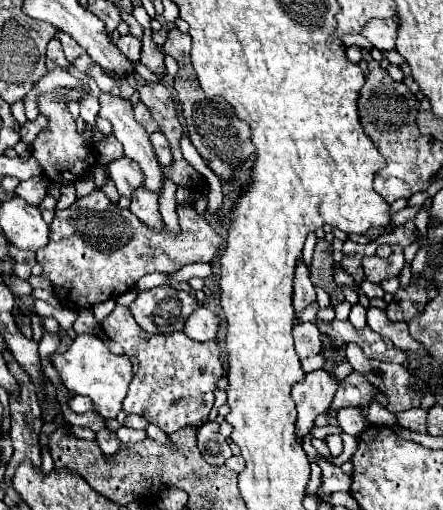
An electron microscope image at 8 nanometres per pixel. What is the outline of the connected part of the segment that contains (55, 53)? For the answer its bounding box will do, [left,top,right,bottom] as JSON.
[46,36,70,70]

